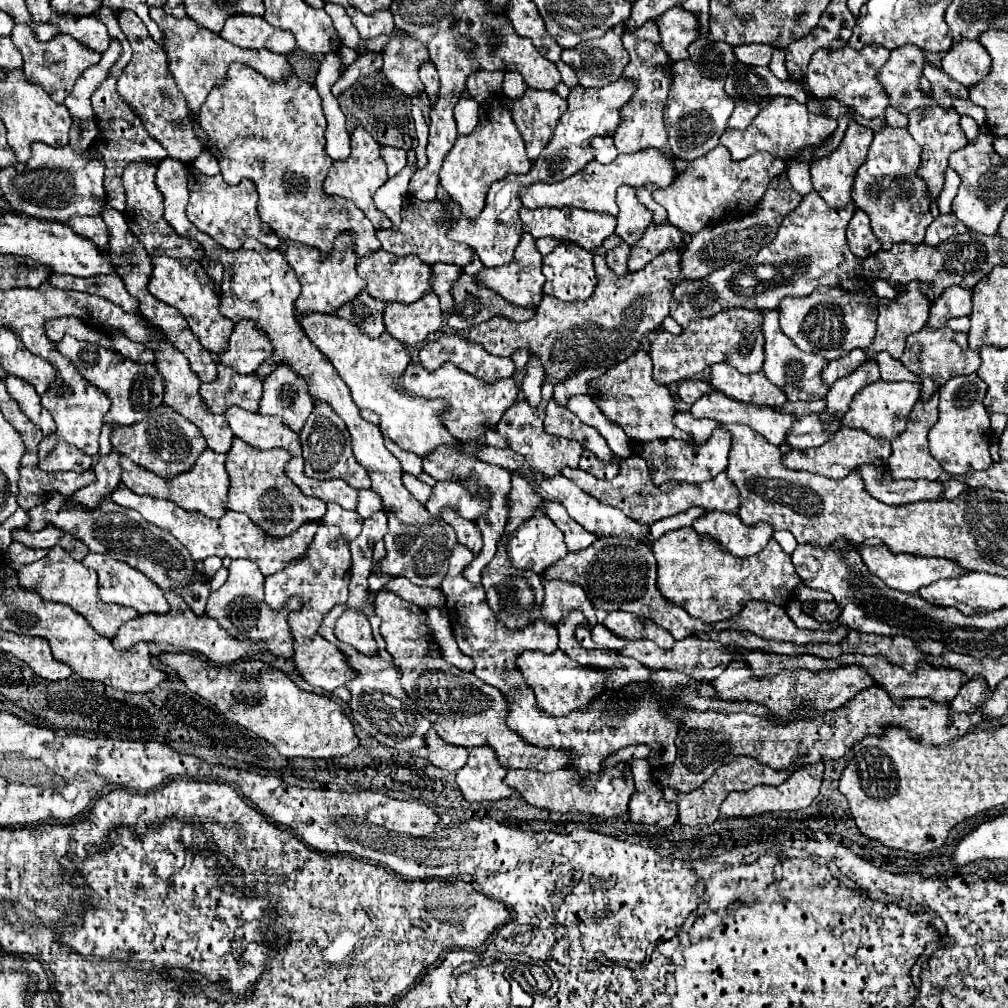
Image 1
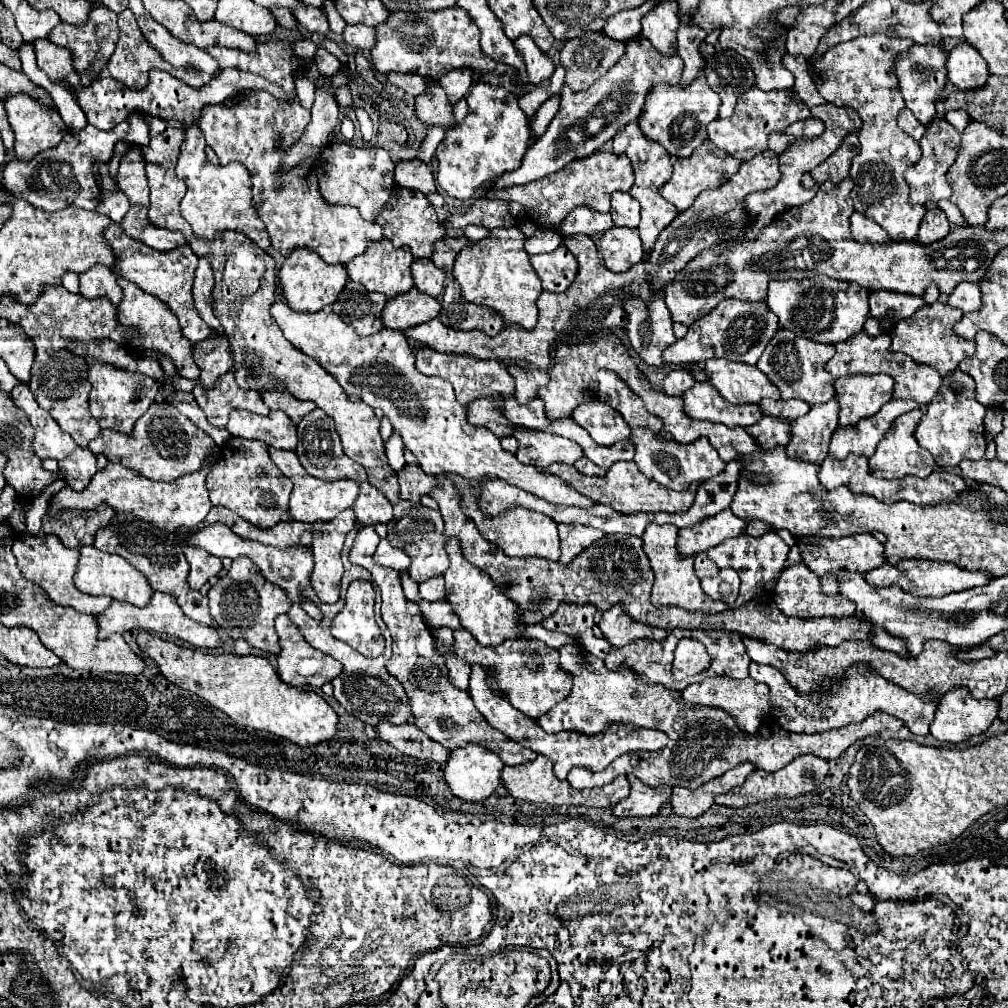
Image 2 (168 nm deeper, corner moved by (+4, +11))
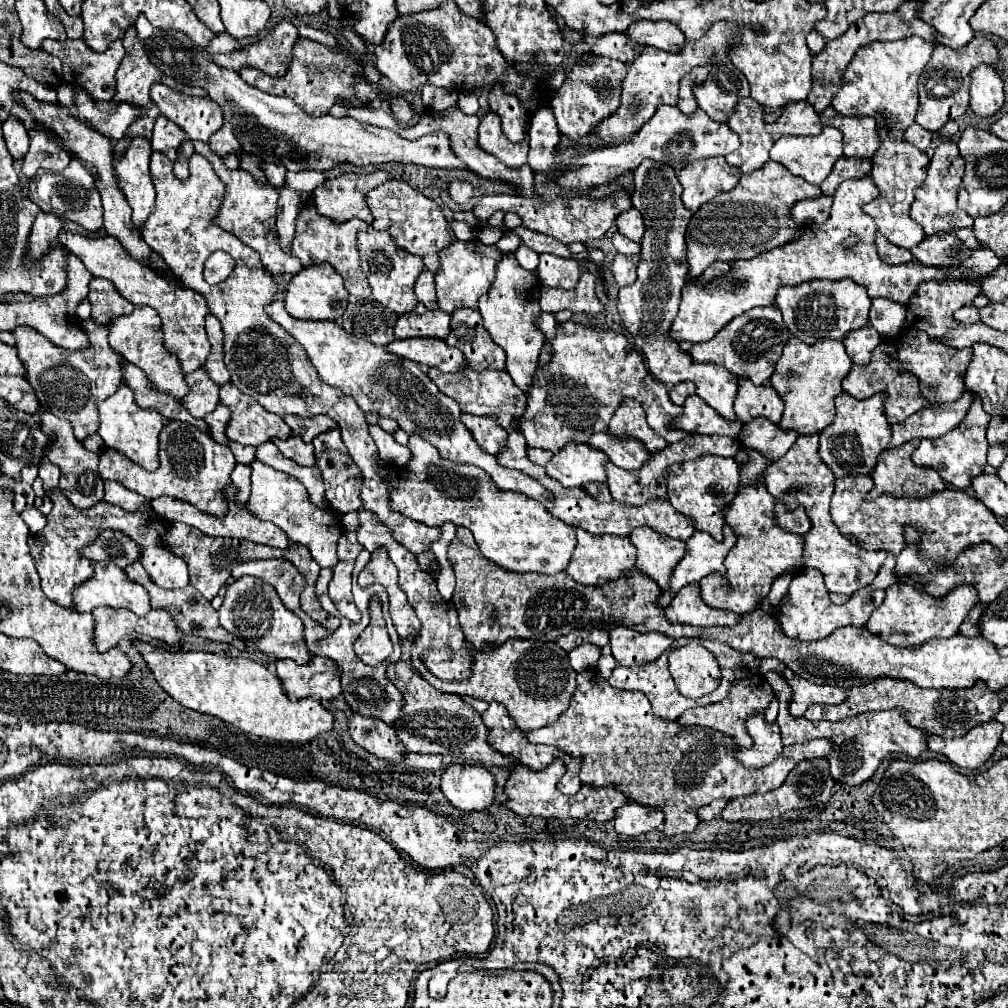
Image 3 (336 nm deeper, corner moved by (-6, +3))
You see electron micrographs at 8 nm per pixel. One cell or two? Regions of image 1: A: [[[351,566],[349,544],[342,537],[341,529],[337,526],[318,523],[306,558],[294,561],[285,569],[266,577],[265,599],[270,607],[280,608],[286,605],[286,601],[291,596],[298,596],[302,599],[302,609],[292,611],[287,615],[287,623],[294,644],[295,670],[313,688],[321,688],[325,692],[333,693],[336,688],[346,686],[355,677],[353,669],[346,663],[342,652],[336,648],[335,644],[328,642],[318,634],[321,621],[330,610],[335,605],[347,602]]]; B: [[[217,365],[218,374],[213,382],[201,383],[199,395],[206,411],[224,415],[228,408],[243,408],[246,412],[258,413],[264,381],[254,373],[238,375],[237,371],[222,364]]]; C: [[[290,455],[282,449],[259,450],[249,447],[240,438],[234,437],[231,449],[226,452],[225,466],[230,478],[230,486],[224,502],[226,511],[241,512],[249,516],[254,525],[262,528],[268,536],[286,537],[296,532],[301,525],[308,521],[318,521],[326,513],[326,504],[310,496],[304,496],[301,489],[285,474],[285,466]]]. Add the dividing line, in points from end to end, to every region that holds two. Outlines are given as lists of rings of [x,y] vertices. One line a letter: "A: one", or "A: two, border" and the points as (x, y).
A: one
B: one
C: one

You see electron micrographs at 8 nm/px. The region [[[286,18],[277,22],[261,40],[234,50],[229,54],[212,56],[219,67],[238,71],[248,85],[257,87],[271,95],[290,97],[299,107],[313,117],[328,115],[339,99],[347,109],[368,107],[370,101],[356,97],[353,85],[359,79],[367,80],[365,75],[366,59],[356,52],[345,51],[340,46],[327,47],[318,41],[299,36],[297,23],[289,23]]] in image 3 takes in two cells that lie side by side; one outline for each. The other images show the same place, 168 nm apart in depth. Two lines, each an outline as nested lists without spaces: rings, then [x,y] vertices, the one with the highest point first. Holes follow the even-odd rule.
[[[286,20],[277,22],[261,40],[243,45],[229,54],[213,55],[213,62],[234,71],[250,67],[260,69],[268,76],[281,77],[291,62],[292,49],[299,36],[297,23]]]
[[[298,36],[292,49],[291,62],[287,66],[287,71],[279,78],[268,76],[264,71],[257,68],[243,68],[238,71],[239,76],[248,85],[257,87],[271,95],[290,97],[299,107],[313,117],[328,115],[333,105],[339,99],[343,101],[342,106],[347,109],[353,107],[368,107],[373,105],[370,101],[363,101],[356,97],[353,85],[359,79],[367,80],[365,75],[366,59],[356,52],[345,51],[340,46],[327,47],[318,41],[306,39]]]

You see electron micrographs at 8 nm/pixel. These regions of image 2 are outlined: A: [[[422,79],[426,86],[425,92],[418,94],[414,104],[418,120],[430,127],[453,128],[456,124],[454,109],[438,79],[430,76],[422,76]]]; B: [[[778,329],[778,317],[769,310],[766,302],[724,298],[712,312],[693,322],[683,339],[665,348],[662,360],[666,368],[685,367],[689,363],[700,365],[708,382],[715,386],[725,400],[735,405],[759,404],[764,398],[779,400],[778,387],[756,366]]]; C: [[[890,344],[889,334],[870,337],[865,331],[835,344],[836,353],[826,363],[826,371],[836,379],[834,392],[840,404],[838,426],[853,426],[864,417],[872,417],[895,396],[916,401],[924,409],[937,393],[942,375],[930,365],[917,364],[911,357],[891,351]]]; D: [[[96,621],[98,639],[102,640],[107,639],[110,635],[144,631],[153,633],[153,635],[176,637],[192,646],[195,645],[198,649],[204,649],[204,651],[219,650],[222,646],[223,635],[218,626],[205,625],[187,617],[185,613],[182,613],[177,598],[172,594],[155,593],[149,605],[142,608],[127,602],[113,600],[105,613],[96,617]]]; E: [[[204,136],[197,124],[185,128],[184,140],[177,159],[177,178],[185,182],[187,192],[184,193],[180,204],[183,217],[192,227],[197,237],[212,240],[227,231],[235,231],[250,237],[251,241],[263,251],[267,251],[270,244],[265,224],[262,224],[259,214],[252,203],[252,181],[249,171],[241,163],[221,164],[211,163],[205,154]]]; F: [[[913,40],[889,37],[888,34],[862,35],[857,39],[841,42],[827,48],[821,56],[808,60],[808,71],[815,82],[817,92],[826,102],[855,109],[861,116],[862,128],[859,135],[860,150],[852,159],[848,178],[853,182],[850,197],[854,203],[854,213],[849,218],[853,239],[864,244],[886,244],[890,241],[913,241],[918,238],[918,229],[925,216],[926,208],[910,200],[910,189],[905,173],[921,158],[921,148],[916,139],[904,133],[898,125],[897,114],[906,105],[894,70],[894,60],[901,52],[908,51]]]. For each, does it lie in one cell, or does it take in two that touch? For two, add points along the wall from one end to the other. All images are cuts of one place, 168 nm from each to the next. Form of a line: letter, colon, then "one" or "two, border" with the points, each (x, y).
A: one
B: two, border (700, 365), (706, 359), (713, 356), (755, 365)
C: two, border (836, 379), (840, 376), (854, 373), (885, 373), (893, 379), (893, 391), (896, 395)
D: one
E: one
F: two, border (854, 211), (857, 210), (874, 220), (891, 240)

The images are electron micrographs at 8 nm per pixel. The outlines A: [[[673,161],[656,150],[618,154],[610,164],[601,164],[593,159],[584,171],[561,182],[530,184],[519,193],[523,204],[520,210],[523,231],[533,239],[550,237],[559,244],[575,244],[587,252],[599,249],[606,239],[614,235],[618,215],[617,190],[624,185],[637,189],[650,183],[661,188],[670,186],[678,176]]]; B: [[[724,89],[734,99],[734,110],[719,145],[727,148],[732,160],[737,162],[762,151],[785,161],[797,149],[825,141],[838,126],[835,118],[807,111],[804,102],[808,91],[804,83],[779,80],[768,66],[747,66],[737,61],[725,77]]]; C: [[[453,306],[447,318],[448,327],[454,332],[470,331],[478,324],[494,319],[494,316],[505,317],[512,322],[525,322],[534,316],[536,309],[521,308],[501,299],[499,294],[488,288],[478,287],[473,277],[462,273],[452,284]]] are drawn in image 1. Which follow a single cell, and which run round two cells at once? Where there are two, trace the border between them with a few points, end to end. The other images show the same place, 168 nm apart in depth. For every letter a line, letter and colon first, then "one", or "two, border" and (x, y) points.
A: two, border (523, 207), (578, 207), (603, 212), (615, 217)
B: two, border (803, 103), (784, 95), (776, 95), (752, 118), (747, 127), (743, 129), (728, 127)
C: one

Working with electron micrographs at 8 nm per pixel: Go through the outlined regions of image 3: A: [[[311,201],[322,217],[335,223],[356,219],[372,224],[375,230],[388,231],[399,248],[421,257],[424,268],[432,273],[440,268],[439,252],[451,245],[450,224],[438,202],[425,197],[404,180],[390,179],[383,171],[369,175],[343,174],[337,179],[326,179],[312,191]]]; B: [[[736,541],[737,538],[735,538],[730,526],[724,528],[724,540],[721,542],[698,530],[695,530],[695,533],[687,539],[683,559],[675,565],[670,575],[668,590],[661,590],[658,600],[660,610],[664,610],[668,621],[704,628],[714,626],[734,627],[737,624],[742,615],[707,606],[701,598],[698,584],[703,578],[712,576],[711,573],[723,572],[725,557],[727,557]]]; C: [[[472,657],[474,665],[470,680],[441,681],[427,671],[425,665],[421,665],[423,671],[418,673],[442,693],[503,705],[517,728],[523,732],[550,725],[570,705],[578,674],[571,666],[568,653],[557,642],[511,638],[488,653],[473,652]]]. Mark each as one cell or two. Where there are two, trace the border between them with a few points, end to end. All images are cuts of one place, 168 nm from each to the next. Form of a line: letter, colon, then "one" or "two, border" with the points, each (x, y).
A: two, border (389, 179), (371, 188), (364, 195), (363, 200), (372, 215), (372, 223)
B: two, border (697, 583), (691, 582), (683, 586), (671, 598), (664, 610)
C: one

